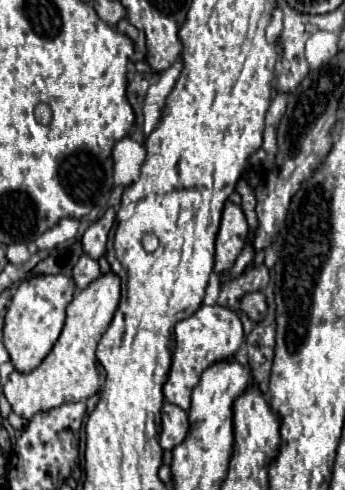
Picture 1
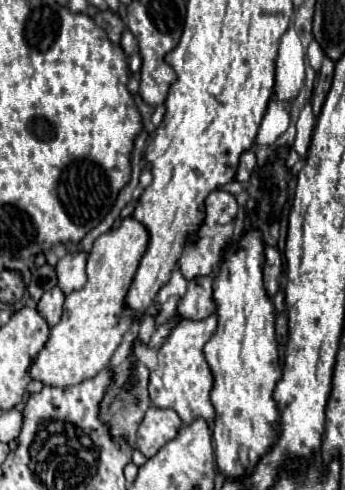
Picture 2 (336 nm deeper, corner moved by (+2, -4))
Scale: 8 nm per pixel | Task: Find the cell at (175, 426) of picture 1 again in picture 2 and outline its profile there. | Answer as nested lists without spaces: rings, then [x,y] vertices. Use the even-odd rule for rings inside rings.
[[[149,406],[137,430],[137,440],[135,440],[137,448],[143,452],[145,458],[153,458],[165,442],[177,436],[179,428],[181,428],[181,418],[177,416],[177,412]]]

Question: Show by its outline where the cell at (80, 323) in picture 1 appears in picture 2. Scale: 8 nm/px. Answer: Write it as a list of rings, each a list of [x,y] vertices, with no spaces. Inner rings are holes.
[[[127,216],[119,228],[97,238],[87,258],[87,284],[65,298],[63,318],[51,330],[45,348],[31,366],[33,380],[41,380],[47,386],[71,386],[97,376],[109,366],[123,334],[135,322],[135,312],[127,308],[125,296],[147,244],[149,232],[133,216]]]

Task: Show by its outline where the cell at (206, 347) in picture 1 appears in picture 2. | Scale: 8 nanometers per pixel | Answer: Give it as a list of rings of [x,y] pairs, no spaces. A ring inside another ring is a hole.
[[[211,314],[205,320],[183,320],[179,322],[159,350],[159,364],[149,374],[149,398],[157,408],[171,408],[179,414],[183,424],[191,424],[197,418],[203,418],[209,426],[215,420],[215,410],[211,408],[211,388],[213,376],[203,356],[205,342],[213,336],[217,328],[217,316]]]

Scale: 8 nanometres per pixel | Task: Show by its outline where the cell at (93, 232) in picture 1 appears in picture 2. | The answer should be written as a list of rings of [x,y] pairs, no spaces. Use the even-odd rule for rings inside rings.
[[[75,252],[75,254],[65,254],[57,266],[57,286],[61,288],[61,292],[67,296],[79,288],[83,288],[83,284],[87,282],[85,278],[85,262],[87,262],[87,254],[85,252]]]

